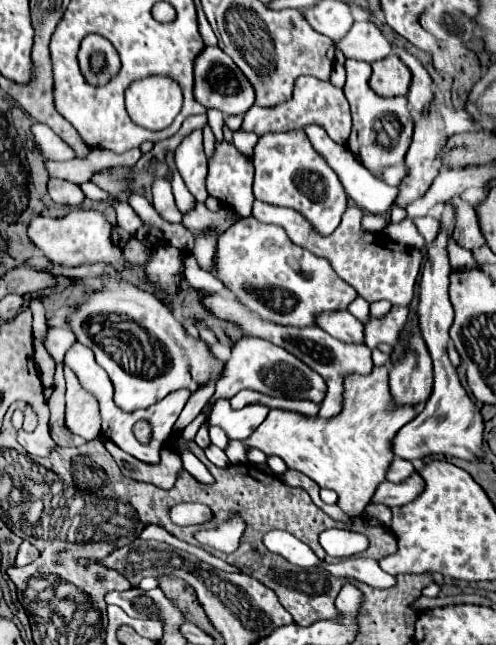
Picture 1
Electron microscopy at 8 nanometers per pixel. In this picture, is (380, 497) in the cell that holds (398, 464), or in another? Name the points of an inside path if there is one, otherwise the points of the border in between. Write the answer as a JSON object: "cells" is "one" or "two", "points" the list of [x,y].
{"cells":"two","points":[[386,480],[392,481],[393,483],[401,483],[401,481],[405,481],[405,479],[407,479],[408,476],[411,476],[413,473],[416,472]]}

